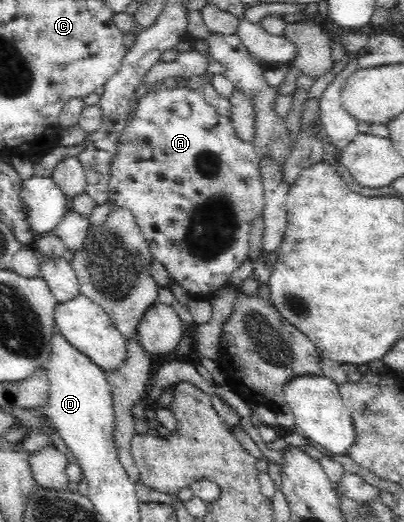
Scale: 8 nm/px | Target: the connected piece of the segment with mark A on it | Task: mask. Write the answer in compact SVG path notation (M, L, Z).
M163 82L154 86L152 93L144 95L142 99L135 101L130 110L130 114L124 123L124 129L116 141L116 153L110 157L110 171L106 177L106 192L108 192L108 202L120 208L128 210L140 233L144 236L152 261L158 262L164 266L166 272L170 274L172 282L180 285L189 295L190 299L208 299L214 292L222 289L229 283L230 275L234 269L238 269L246 259L248 259L248 245L250 243L250 229L252 221L263 213L265 206L265 187L261 180L260 168L258 168L258 154L249 143L244 143L234 133L234 128L230 123L228 115L218 113L218 110L208 101L202 88L188 88L183 82Z

